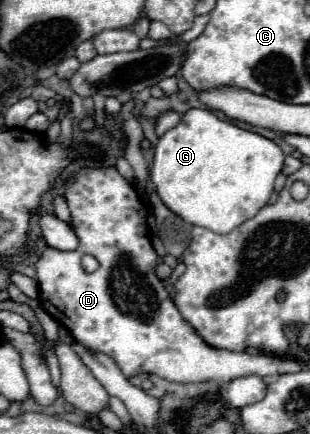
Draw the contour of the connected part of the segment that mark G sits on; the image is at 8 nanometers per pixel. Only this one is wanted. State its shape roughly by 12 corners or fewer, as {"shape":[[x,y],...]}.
{"shape":[[192,108],[150,180],[184,222],[232,232],[268,204],[284,152]]}

